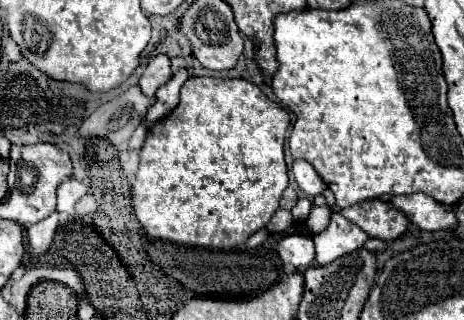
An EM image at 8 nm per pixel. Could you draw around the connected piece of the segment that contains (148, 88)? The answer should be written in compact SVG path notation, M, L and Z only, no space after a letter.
M157 54L143 70L141 78L139 78L139 86L141 92L145 92L145 96L153 96L155 90L165 84L171 78L171 62L165 54Z

